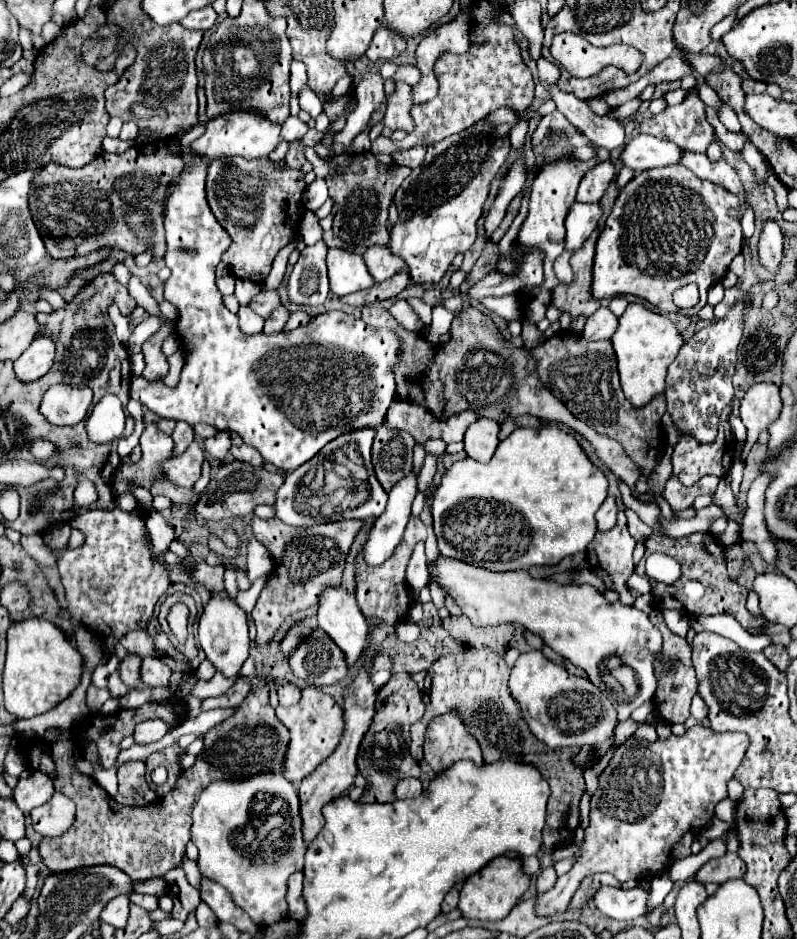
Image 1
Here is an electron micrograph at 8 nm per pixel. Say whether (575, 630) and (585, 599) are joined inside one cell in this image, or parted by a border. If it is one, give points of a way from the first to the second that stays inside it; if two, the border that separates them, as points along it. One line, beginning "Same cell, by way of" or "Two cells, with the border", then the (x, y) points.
Same cell, by way of (572, 615)

